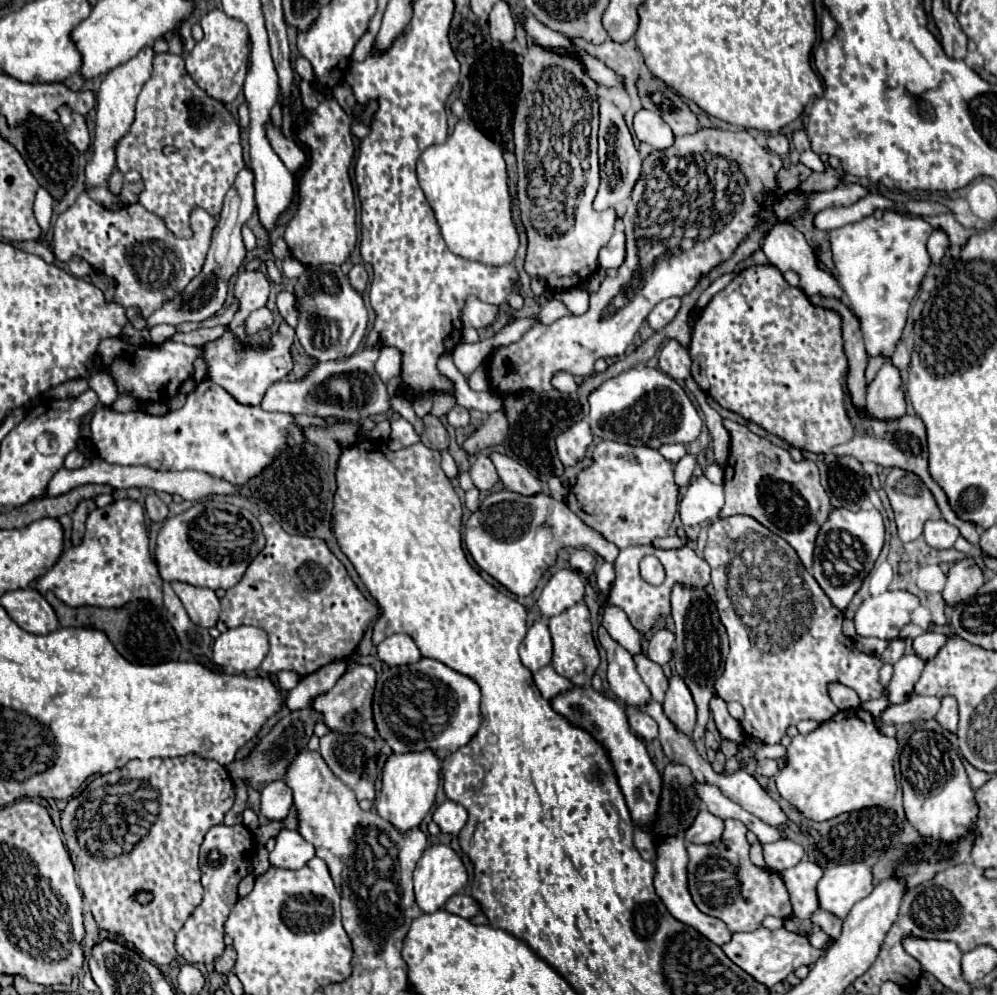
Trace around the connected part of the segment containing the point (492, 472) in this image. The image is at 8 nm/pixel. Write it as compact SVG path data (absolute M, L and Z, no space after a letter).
M478 454L472 468L470 468L470 474L472 474L472 482L478 490L482 492L488 492L490 488L496 486L498 482L498 476L496 476L496 468L492 464L492 460L486 456L486 454Z

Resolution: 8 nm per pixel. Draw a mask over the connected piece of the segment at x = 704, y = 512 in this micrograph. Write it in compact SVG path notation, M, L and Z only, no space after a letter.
M704 474L692 478L680 500L682 524L702 524L714 520L724 506L724 486L712 484Z

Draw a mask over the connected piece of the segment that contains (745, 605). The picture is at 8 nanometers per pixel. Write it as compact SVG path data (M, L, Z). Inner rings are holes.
M736 514L716 518L708 532L704 558L712 568L716 608L730 638L726 670L716 680L714 689L722 700L742 704L746 712L742 728L746 734L758 736L764 744L778 744L786 734L786 728L804 718L816 722L830 720L839 711L828 696L828 684L836 680L856 690L862 704L882 696L882 684L878 678L882 660L872 654L856 652L854 640L842 632L842 612L830 604L828 596L804 570L796 550L786 540L764 528L758 520L752 520L752 516ZM716 526L724 526L724 536L720 536Z

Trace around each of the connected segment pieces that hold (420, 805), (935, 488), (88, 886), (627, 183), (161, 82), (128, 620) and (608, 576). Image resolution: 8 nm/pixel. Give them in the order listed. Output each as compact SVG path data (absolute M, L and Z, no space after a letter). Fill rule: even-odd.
M432 748L406 754L388 752L386 762L382 766L382 794L376 804L376 810L400 832L408 832L426 818L430 806L434 804L438 786L440 786L440 760Z
M902 416L902 418L898 418L898 420L894 420L894 422L880 422L880 420L874 420L874 418L870 418L868 420L868 430L866 430L866 438L868 440L864 440L864 450L862 450L862 462L876 462L876 464L880 464L880 466L884 466L884 468L902 468L902 470L908 470L908 472L914 472L928 488L930 488L930 492L934 494L934 498L936 498L936 502L938 502L938 508L940 508L940 512L942 512L942 516L944 516L944 520L946 522L950 522L950 524L954 524L958 530L960 530L960 534L972 544L972 546L976 546L978 548L978 552L980 552L980 530L978 530L978 526L976 524L972 524L972 522L966 522L966 520L960 520L954 512L952 512L952 508L950 508L950 504L948 504L948 498L944 496L944 490L932 480L932 476L928 474L928 448L926 448L926 430L924 430L924 422L918 418L918 416Z
M192 754L166 760L130 760L124 768L96 776L82 794L68 800L68 806L62 812L62 830L72 852L84 902L90 906L98 928L124 938L128 946L136 948L142 958L154 962L156 966L176 960L176 932L202 900L198 868L200 844L208 828L220 824L232 804L234 786L226 768L214 760L204 760ZM142 888L154 894L154 900L148 906L134 902L134 892Z
M600 98L600 134L598 134L598 156L600 156L600 188L594 198L594 210L616 208L630 198L630 192L640 176L640 156L634 148L630 130L622 118L622 112L610 102Z
M172 52L156 54L154 70L150 80L144 84L138 104L136 104L136 118L132 122L130 132L118 142L116 148L116 166L120 172L138 170L144 182L144 192L140 194L140 204L162 216L166 226L176 236L192 236L188 214L194 206L202 206L210 214L218 214L222 210L222 200L228 188L234 184L236 174L244 168L242 160L242 144L240 144L240 128L226 110L226 106L204 92L194 84L184 68L184 58ZM172 146L174 154L166 154L164 148Z
M48 592L44 598L48 600L48 604L52 604L60 620L60 626L84 626L106 632L106 636L116 646L116 650L134 664L160 664L172 658L178 660L180 656L180 644L174 634L174 628L166 620L162 608L154 606L150 600L132 600L122 608L96 608L96 606L70 608L62 600L58 600L52 592Z
M604 562L602 566L596 568L596 584L598 584L598 590L602 594L610 592L610 586L612 586L612 580L614 580L614 566Z

